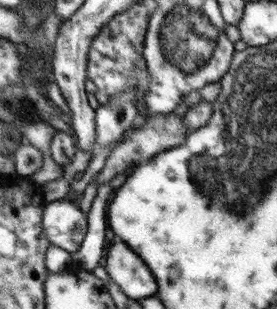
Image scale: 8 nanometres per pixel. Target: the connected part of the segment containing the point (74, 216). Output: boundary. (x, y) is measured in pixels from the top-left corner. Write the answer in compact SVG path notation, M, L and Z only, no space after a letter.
M68 197L48 202L43 208L43 231L54 246L76 252L87 232L87 215Z

